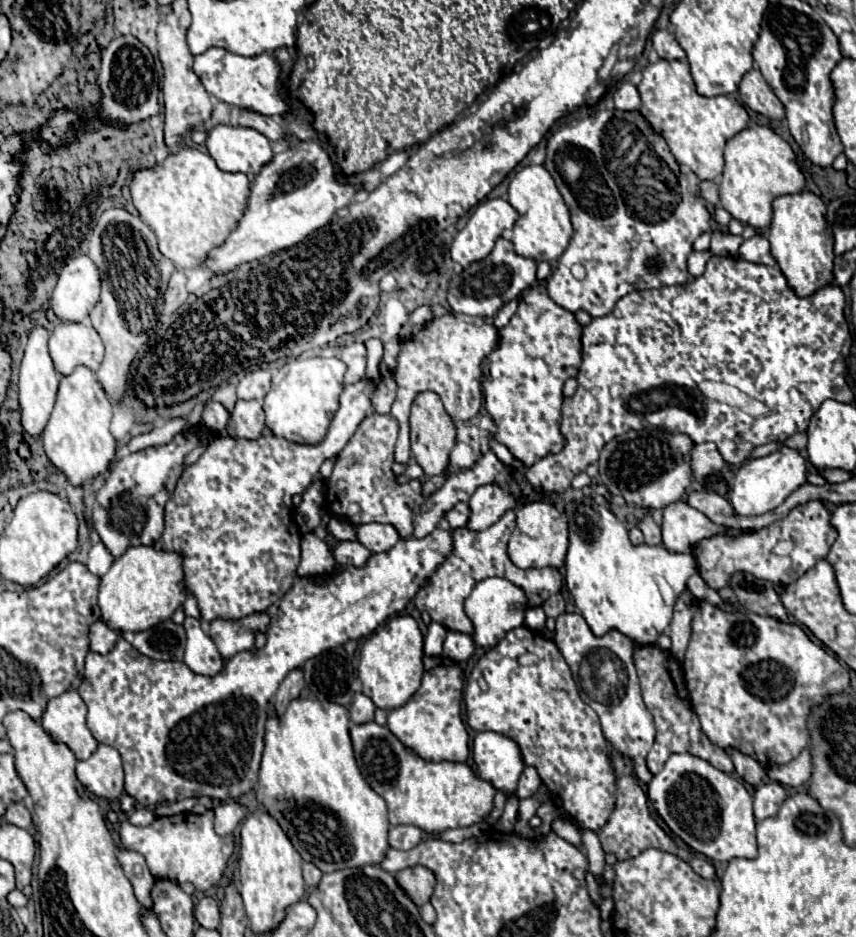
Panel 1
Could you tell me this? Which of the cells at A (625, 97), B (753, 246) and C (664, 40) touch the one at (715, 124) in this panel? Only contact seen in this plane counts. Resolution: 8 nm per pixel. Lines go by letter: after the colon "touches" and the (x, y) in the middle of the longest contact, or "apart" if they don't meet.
A: touches (639, 95)
B: apart
C: touches (672, 59)

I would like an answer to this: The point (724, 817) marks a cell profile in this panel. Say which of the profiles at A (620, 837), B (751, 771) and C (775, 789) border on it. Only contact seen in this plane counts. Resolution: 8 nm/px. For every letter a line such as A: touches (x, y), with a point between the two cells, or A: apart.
A: touches (700, 854)
B: touches (741, 781)
C: touches (752, 807)

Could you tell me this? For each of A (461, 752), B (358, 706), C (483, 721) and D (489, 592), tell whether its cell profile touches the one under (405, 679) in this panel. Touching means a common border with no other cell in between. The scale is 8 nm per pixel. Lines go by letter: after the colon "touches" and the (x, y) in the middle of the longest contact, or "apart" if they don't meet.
A: touches (416, 691)
B: touches (368, 698)
C: apart
D: apart

